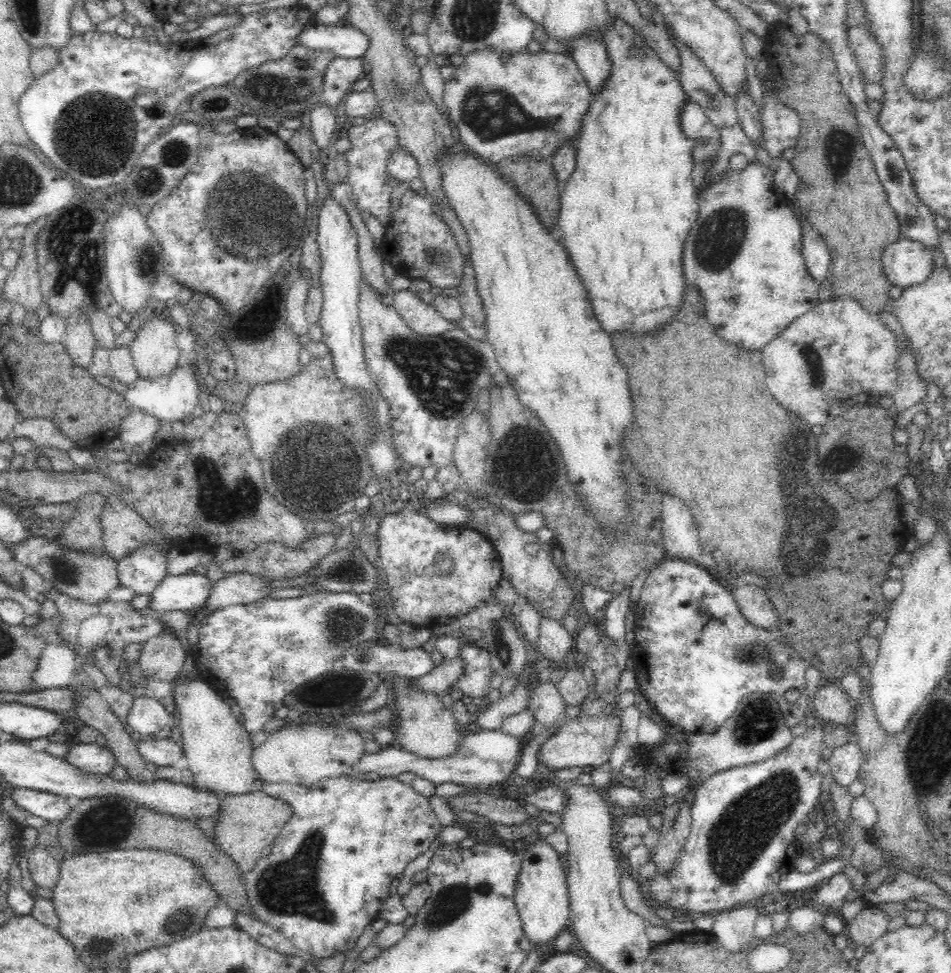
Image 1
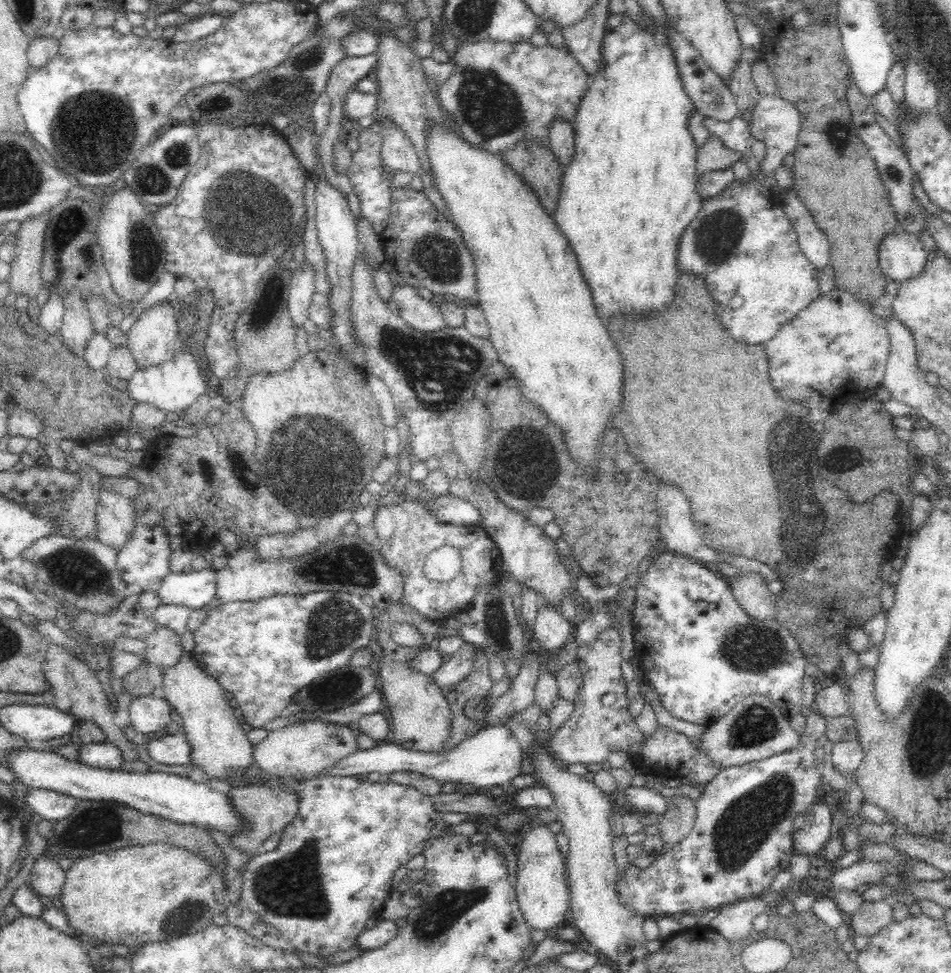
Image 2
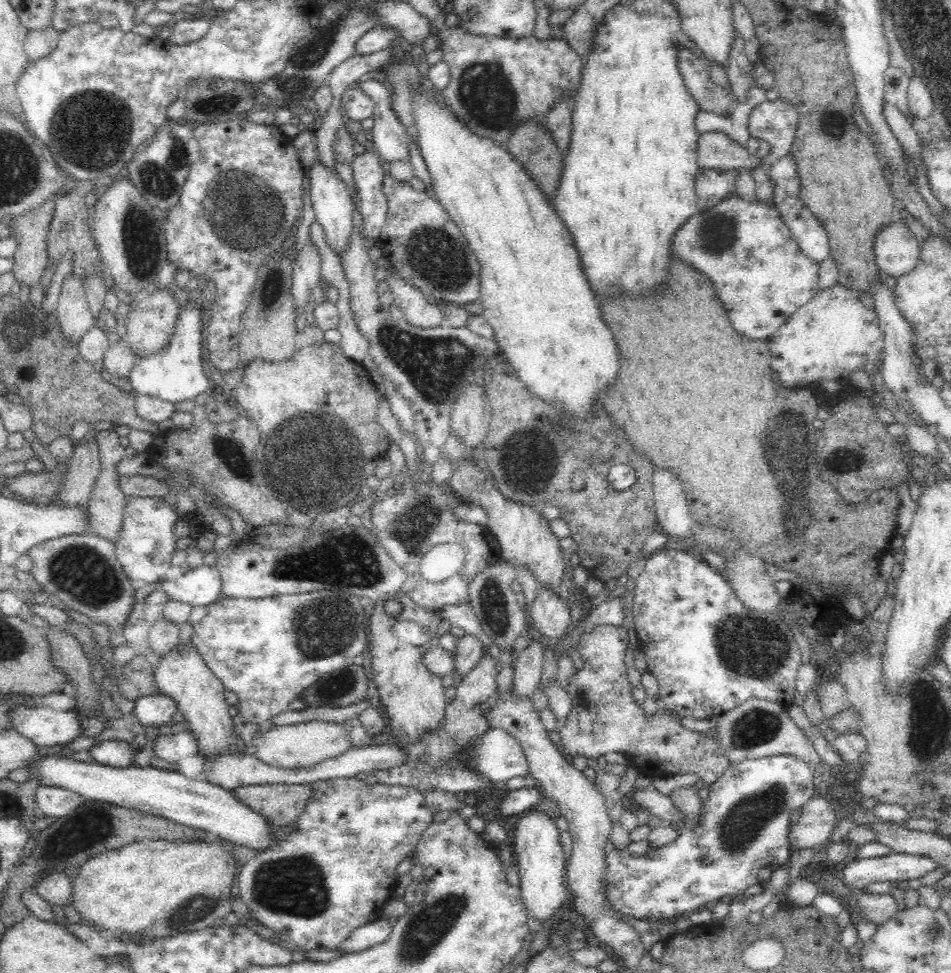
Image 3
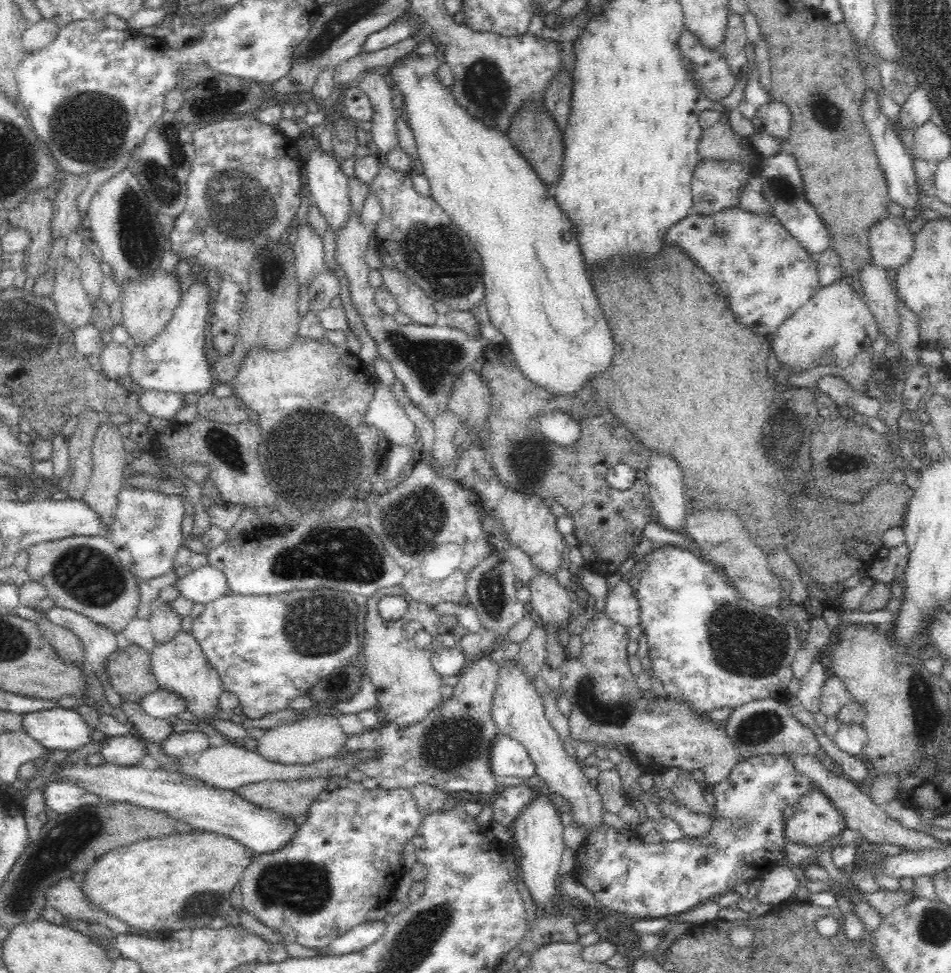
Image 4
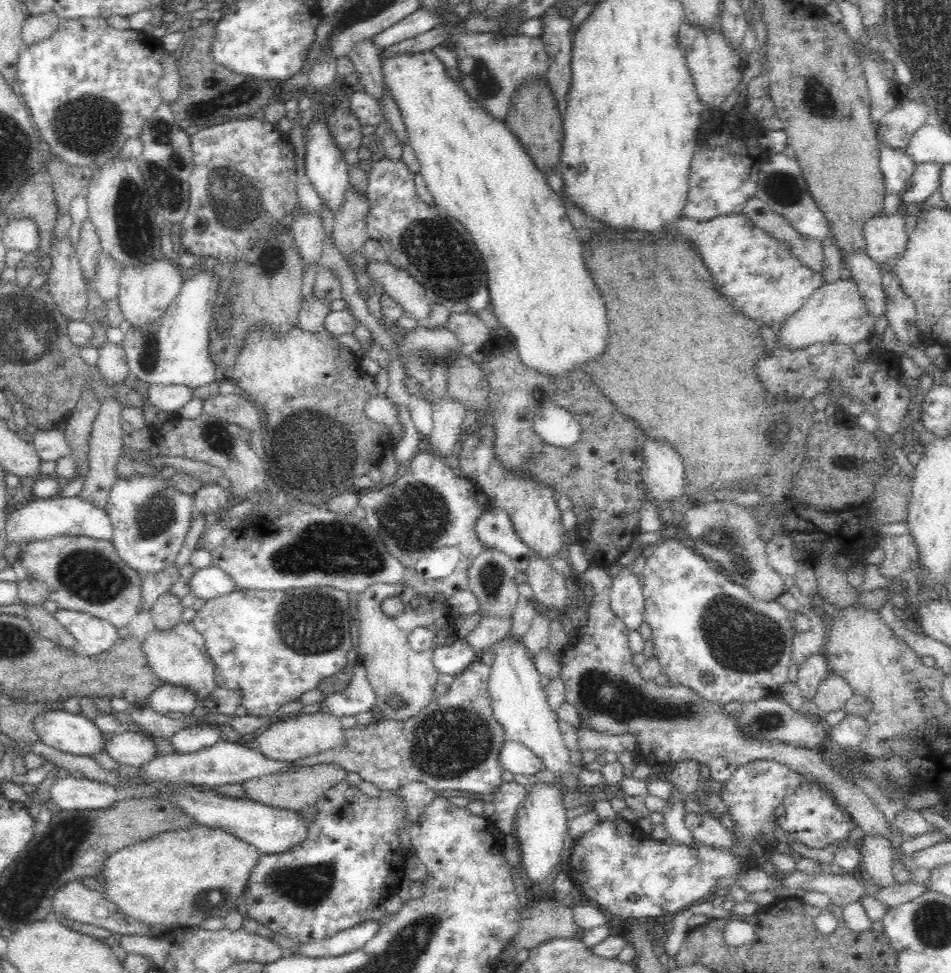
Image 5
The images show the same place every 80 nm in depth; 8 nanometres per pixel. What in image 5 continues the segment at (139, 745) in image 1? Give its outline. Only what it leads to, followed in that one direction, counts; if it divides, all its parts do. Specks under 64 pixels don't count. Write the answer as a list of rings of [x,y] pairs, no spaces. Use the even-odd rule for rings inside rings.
[[[193,724],[178,730],[169,740],[174,752],[193,753],[223,740],[223,735],[218,725]]]

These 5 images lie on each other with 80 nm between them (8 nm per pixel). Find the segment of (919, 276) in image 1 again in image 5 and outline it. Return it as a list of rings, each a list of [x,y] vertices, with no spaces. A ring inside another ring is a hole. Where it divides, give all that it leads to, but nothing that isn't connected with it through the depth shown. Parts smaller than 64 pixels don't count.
[[[900,212],[870,217],[863,224],[868,256],[876,263],[893,264],[906,250],[910,232]]]

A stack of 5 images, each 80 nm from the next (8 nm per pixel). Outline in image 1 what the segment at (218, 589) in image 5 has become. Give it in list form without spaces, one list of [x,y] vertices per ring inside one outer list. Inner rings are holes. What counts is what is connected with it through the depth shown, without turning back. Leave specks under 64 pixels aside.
[[[194,572],[180,576],[166,575],[150,594],[147,608],[151,612],[191,612],[203,606],[213,583],[208,577]]]

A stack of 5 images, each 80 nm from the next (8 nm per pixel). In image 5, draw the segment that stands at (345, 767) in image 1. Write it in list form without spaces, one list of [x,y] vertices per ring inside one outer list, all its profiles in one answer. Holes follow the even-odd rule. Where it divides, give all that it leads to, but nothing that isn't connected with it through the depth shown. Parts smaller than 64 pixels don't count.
[[[314,708],[303,710],[295,716],[280,718],[267,729],[259,731],[255,736],[258,743],[256,748],[266,758],[293,763],[298,759],[305,759],[344,744],[344,732],[340,717],[320,708]]]

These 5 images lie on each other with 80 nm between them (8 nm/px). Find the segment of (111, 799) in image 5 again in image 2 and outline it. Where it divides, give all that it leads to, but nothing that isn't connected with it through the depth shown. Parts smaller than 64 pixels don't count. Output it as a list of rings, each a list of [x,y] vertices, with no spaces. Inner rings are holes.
[[[29,789],[23,800],[36,814],[40,814],[43,820],[59,821],[72,814],[79,799],[54,790]]]

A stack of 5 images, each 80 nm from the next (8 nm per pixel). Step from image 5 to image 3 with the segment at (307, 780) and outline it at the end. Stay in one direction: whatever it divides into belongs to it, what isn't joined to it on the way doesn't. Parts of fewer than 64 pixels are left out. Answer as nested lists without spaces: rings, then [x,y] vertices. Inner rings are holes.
[[[261,784],[238,786],[232,793],[236,799],[262,815],[272,827],[290,825],[302,814],[306,802],[312,798],[307,784]]]

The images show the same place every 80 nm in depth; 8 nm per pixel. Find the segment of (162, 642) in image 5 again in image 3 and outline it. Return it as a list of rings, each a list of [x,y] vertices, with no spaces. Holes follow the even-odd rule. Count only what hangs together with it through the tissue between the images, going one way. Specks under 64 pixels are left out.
[[[191,642],[180,644],[177,650],[162,657],[155,667],[155,682],[159,693],[176,701],[176,712],[180,712],[188,731],[196,739],[196,754],[204,760],[220,755],[246,755],[246,744],[235,732],[235,725],[228,710],[231,705],[226,702],[222,682],[208,669],[204,659],[198,654]]]

